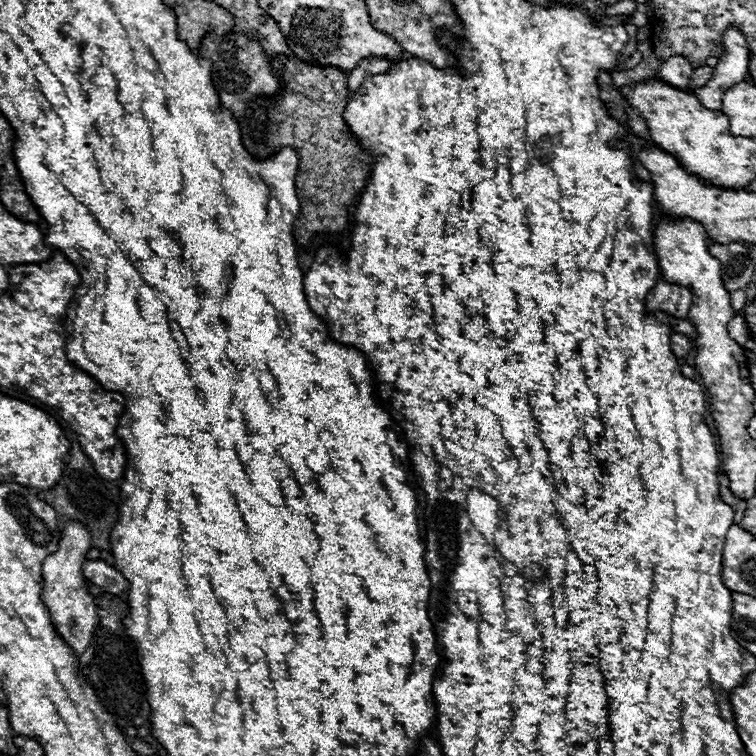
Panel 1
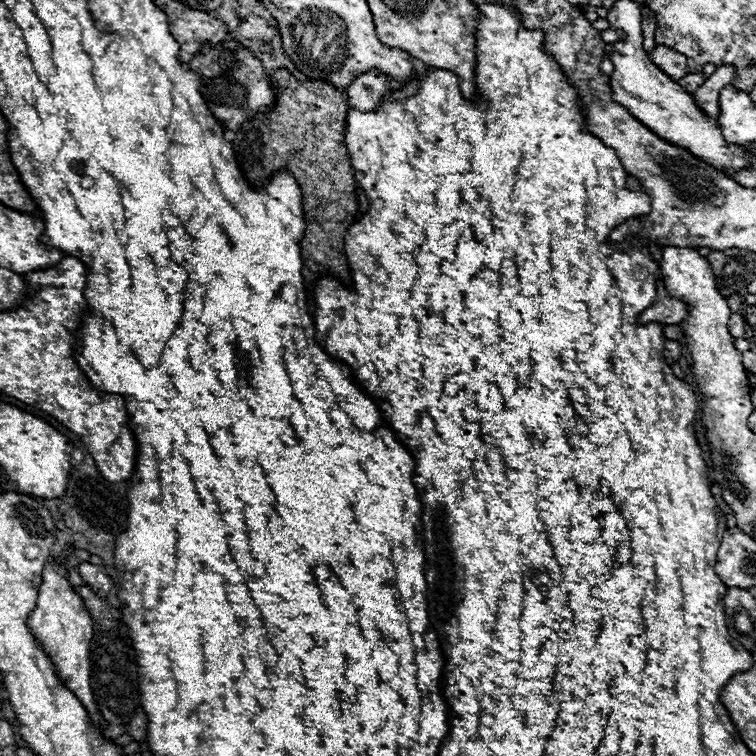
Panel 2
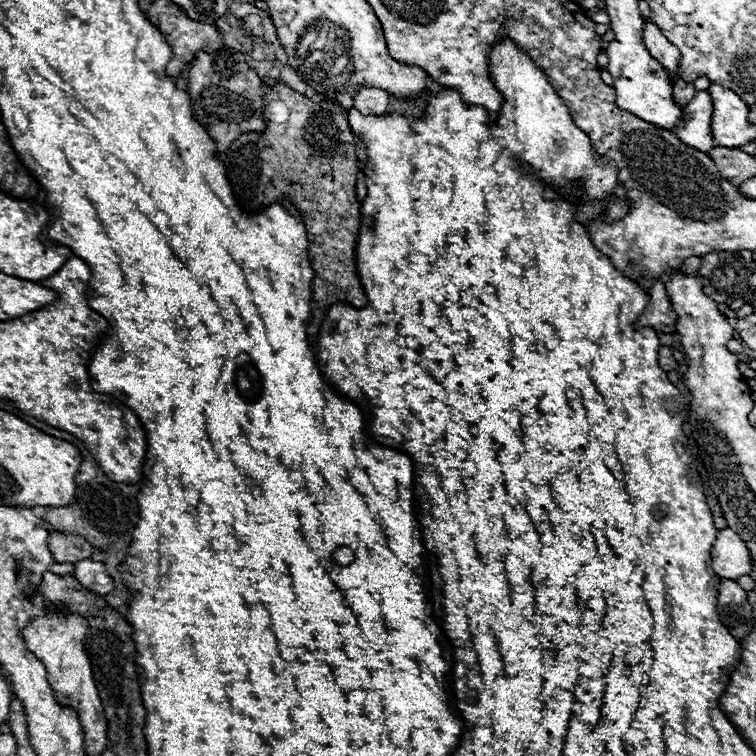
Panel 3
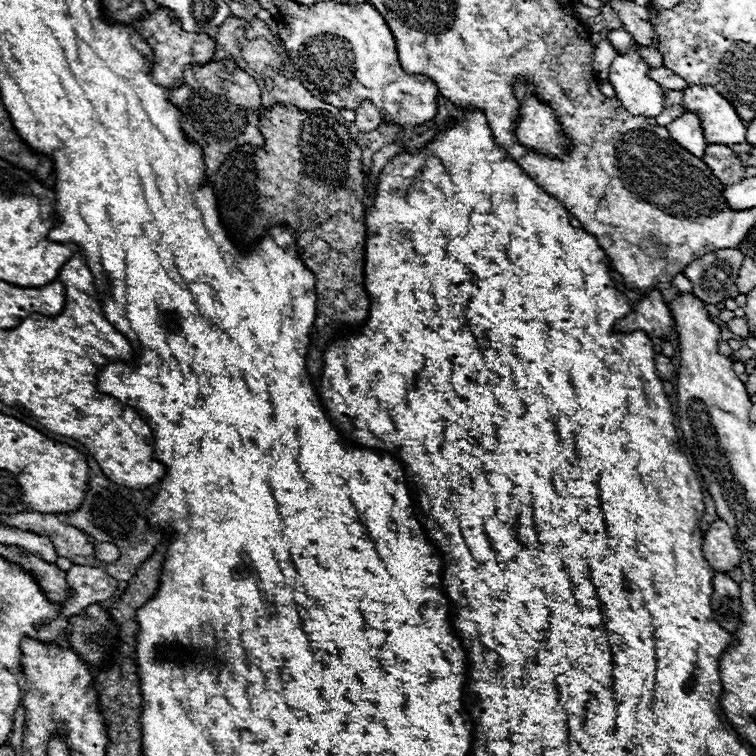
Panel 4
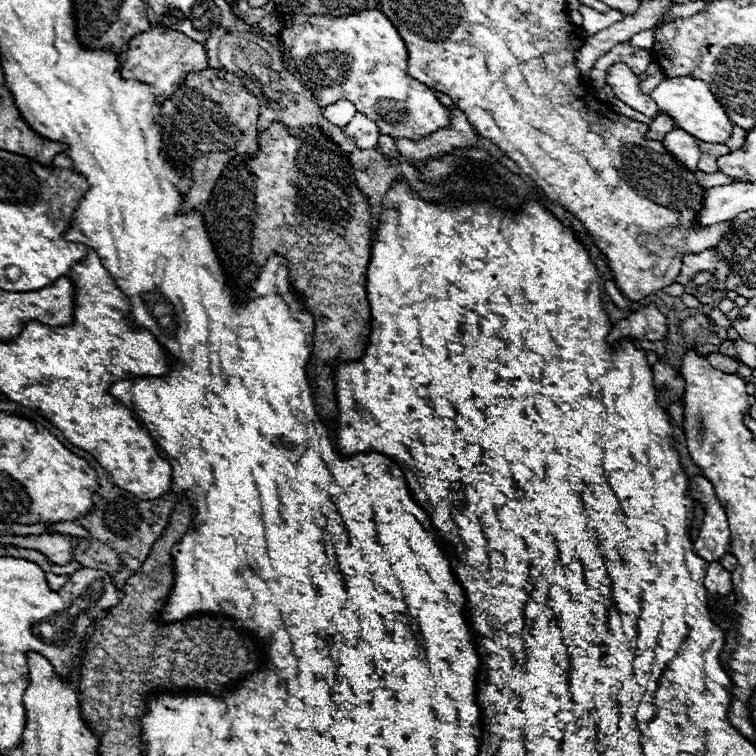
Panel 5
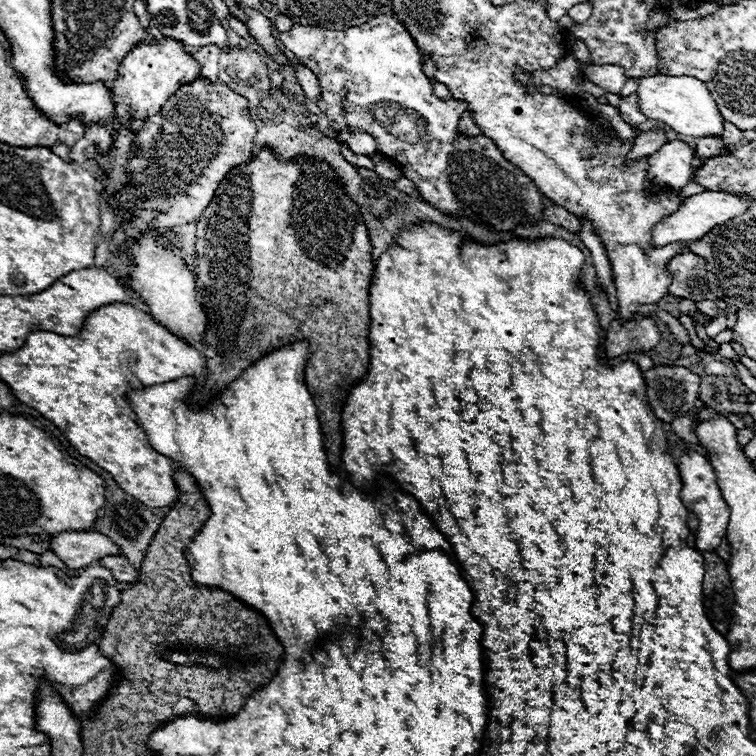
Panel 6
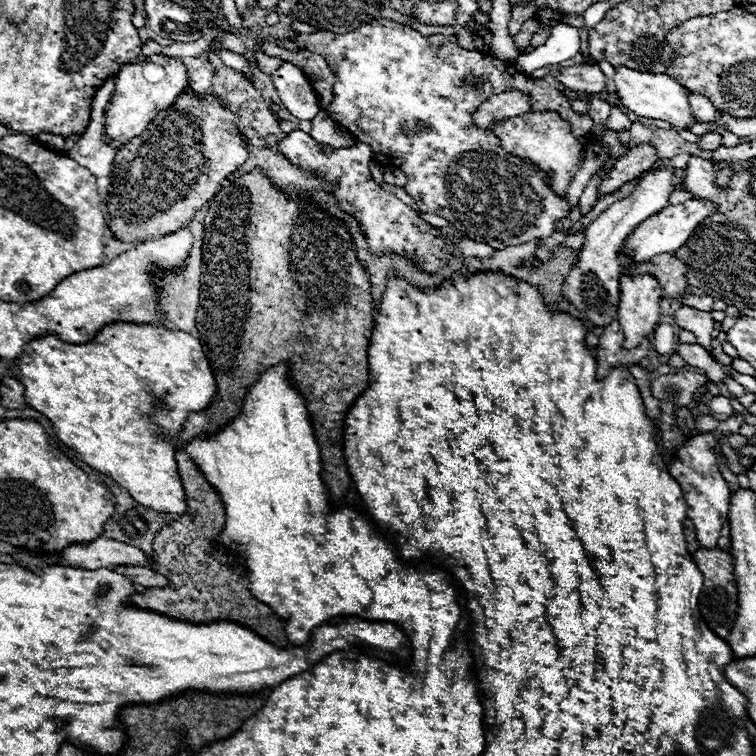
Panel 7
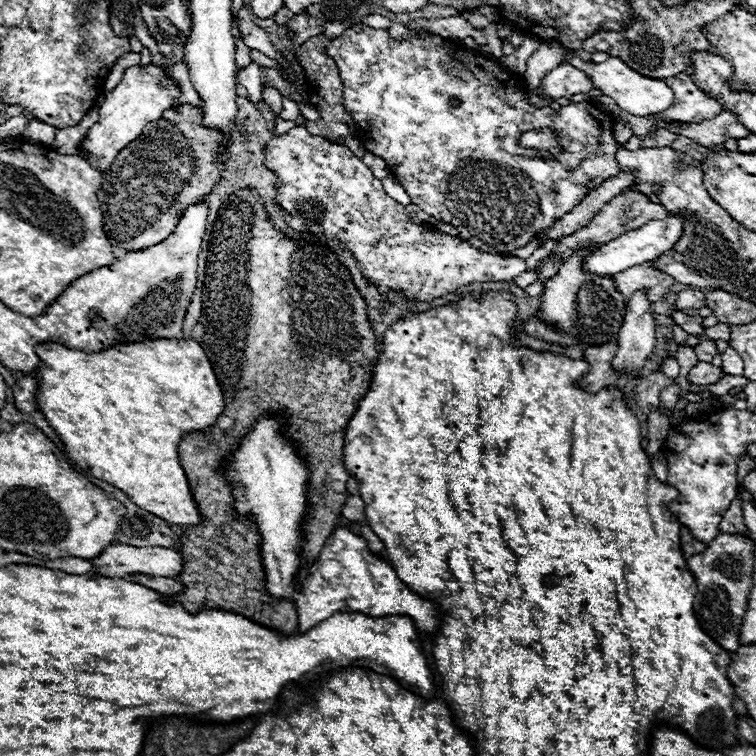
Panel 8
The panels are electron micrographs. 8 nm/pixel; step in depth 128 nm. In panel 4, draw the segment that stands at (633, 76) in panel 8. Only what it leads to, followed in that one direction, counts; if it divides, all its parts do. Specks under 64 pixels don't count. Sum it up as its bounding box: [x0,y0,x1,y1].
[684,86,746,144]

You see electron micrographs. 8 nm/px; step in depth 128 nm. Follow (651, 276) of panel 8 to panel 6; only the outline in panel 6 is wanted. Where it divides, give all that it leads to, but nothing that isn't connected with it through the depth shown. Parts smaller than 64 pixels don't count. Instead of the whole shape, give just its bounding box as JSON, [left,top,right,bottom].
[670,252,708,302]

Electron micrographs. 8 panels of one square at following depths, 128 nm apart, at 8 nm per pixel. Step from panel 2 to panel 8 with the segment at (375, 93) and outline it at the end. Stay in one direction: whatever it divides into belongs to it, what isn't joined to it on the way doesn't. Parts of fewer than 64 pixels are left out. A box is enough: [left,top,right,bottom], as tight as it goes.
[264,126,528,300]

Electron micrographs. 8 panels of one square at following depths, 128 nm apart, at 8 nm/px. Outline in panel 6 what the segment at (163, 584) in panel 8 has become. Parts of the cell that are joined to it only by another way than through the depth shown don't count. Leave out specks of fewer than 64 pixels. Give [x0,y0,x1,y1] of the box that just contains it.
[98,556,138,582]

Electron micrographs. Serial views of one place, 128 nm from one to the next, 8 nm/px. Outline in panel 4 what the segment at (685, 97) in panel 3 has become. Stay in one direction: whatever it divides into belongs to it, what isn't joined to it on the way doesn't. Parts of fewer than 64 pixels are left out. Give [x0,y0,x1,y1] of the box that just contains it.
[656,90,684,126]

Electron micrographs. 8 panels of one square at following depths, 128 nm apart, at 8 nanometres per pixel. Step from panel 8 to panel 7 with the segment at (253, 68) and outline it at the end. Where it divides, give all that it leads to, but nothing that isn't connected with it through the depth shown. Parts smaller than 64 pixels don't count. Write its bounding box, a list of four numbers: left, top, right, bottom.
[218,50,252,80]

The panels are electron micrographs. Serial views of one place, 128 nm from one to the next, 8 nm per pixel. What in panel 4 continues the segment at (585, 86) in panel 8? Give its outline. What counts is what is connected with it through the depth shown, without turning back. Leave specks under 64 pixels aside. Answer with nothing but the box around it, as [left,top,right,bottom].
[610,46,664,118]

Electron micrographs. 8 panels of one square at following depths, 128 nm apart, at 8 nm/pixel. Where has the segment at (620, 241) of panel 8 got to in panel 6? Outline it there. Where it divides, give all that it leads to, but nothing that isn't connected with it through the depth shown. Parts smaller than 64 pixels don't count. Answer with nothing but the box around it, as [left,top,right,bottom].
[652,192,750,246]

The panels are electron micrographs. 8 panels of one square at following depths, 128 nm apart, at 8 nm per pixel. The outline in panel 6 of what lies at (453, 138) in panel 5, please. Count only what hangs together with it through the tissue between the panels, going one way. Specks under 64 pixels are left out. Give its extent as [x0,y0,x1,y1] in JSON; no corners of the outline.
[458,112,480,136]

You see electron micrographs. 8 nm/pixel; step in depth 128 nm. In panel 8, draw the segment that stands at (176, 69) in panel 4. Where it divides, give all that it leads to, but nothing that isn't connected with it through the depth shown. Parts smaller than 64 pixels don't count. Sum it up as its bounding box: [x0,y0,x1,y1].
[82,66,180,170]

